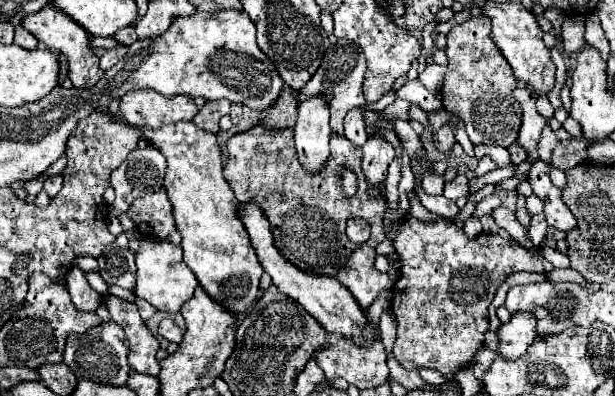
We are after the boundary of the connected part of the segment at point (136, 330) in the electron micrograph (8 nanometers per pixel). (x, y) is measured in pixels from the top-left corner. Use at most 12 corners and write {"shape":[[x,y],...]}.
{"shape":[[105,297],[111,319],[129,341],[129,365],[159,375],[159,341],[137,305]]}

